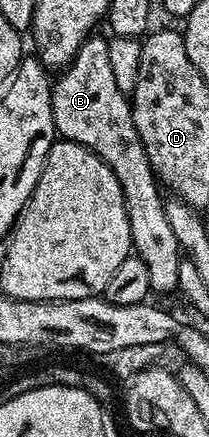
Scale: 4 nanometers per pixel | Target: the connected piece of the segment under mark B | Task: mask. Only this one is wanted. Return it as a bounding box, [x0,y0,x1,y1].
[51,34,181,293]

